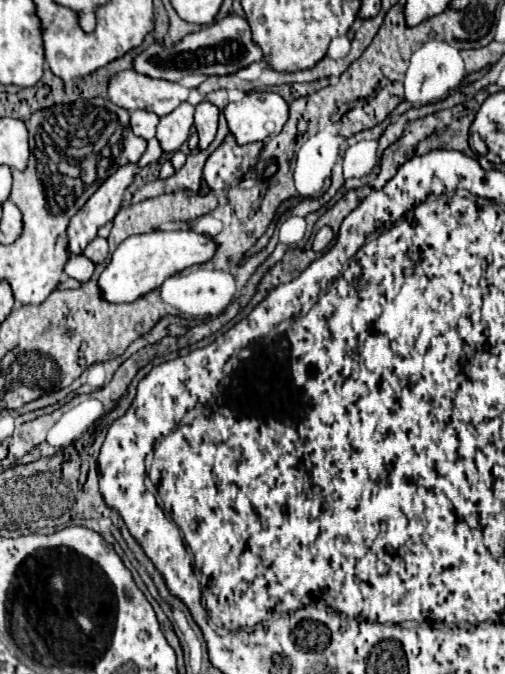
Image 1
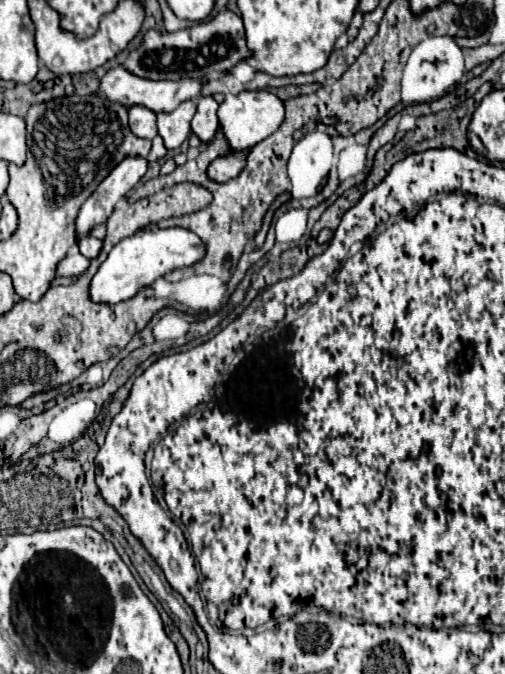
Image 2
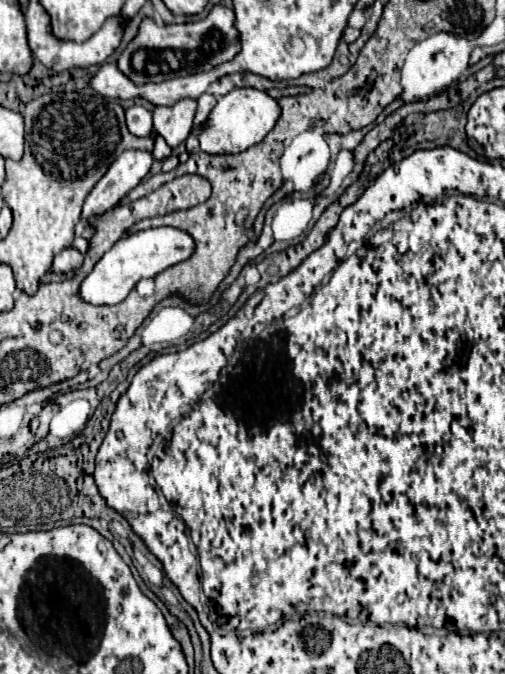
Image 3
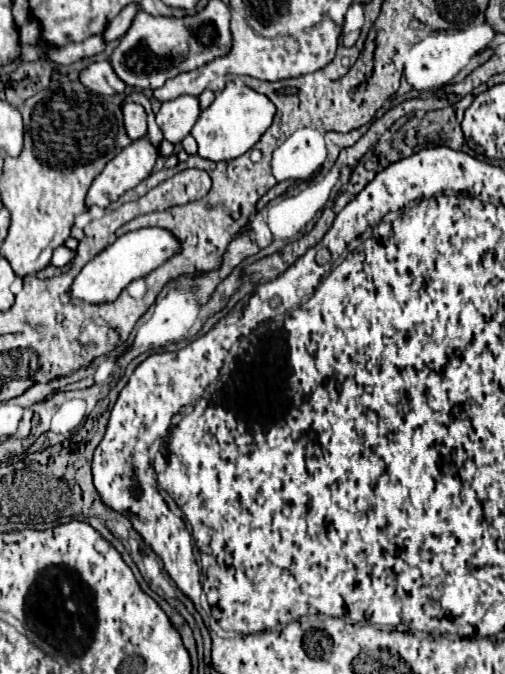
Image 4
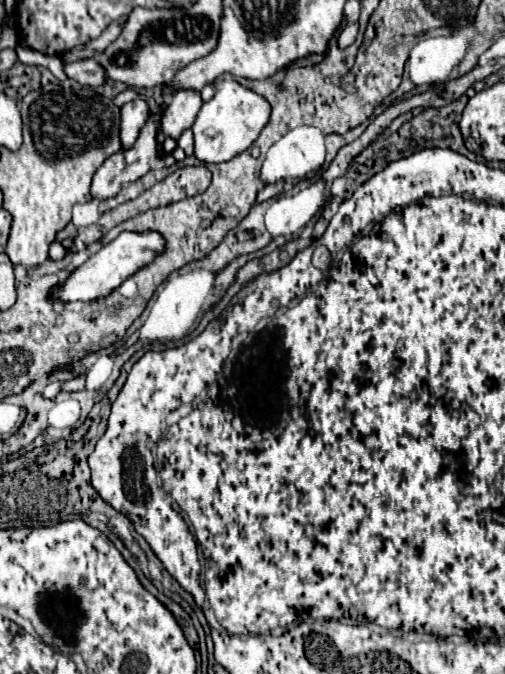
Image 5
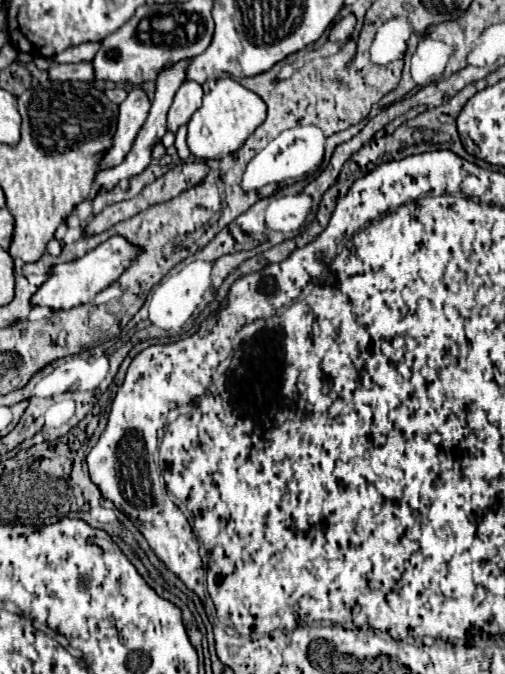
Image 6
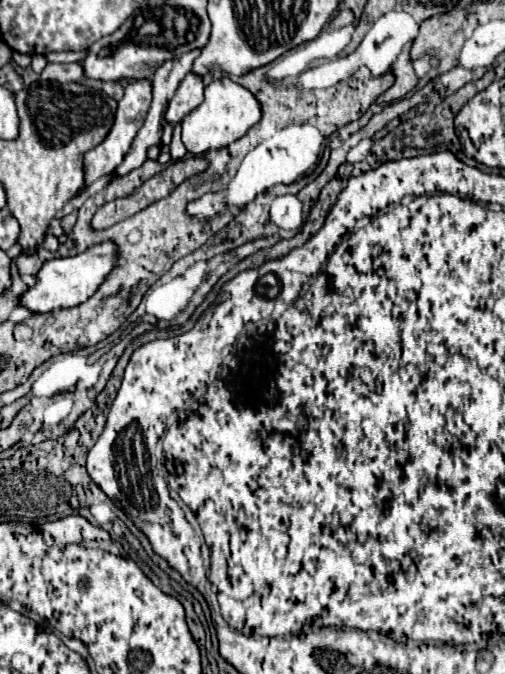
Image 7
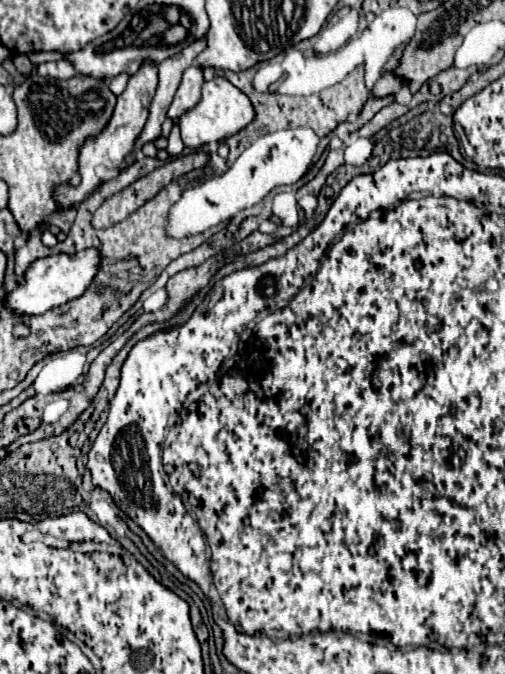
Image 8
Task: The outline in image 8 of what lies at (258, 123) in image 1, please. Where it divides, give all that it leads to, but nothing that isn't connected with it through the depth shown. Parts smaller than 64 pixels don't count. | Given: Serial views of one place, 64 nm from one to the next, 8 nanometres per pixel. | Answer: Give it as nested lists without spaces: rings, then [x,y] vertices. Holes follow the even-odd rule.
[[[216,76],[214,80],[204,82],[200,102],[178,118],[178,126],[182,130],[184,144],[188,148],[198,148],[198,146],[208,144],[212,140],[224,140],[232,134],[236,134],[238,130],[248,126],[252,120],[254,120],[254,108],[250,104],[250,100],[246,98],[246,94],[242,94],[226,78]]]

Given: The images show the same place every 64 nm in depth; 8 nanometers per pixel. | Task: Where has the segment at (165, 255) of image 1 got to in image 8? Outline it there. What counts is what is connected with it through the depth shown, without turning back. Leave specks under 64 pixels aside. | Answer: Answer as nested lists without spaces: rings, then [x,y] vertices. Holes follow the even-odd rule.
[[[94,248],[76,254],[60,254],[60,256],[46,256],[34,260],[28,266],[28,272],[24,272],[24,282],[20,282],[16,290],[4,296],[4,306],[18,316],[44,314],[56,306],[62,306],[68,300],[78,298],[90,286],[92,278],[98,272],[98,264],[100,264],[100,256]]]

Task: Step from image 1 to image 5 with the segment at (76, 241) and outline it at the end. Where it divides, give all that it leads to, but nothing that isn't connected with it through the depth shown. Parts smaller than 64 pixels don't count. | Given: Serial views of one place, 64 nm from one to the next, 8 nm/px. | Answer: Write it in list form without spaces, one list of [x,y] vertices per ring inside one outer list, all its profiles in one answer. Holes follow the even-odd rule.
[[[164,92],[164,94],[162,94],[162,102],[160,102],[158,108],[150,114],[150,118],[148,118],[148,122],[144,124],[144,128],[140,130],[140,136],[138,136],[138,140],[134,142],[132,150],[122,150],[122,152],[110,156],[110,158],[98,168],[98,172],[94,174],[94,180],[92,180],[92,198],[96,198],[96,200],[112,198],[112,196],[116,196],[116,194],[120,192],[122,182],[134,182],[134,180],[142,178],[142,176],[150,170],[150,162],[156,158],[156,150],[158,150],[156,136],[158,136],[158,132],[162,130],[162,128],[160,128],[160,116],[162,116],[162,112],[164,112],[166,102],[168,102],[170,96],[172,96],[170,92]]]

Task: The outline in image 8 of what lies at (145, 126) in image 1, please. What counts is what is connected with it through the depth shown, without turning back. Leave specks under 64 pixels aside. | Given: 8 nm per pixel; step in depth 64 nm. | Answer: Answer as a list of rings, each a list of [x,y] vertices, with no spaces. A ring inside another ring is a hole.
[[[144,60],[144,64],[140,66],[140,70],[136,74],[130,76],[126,90],[118,96],[116,108],[112,112],[112,118],[108,120],[108,124],[104,126],[104,130],[96,136],[90,136],[82,150],[80,150],[80,158],[78,158],[78,174],[80,174],[80,186],[72,186],[72,184],[60,184],[54,188],[54,200],[56,200],[56,208],[58,210],[70,210],[80,206],[92,192],[96,192],[102,184],[102,178],[96,174],[98,166],[104,166],[106,170],[114,170],[114,168],[122,168],[126,164],[126,158],[130,156],[130,152],[134,150],[136,144],[136,136],[140,136],[146,120],[148,120],[148,108],[152,102],[152,96],[156,92],[156,64],[152,64],[152,60]]]

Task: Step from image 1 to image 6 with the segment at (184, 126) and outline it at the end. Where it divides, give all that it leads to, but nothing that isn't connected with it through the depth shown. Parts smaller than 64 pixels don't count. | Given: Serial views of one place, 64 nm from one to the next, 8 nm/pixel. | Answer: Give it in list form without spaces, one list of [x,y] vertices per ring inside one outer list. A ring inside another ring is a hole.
[[[186,80],[176,96],[174,102],[168,110],[168,130],[176,132],[182,124],[186,124],[192,116],[192,112],[196,112],[196,108],[200,108],[200,100],[204,96],[204,90],[200,84],[196,84],[194,80]]]

